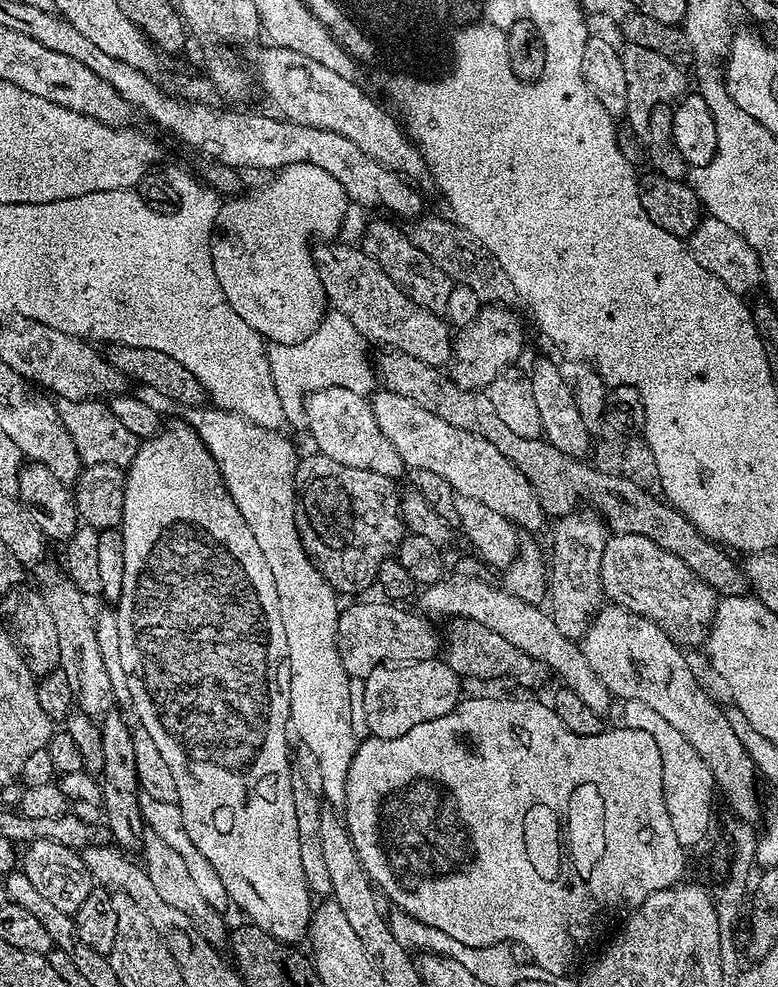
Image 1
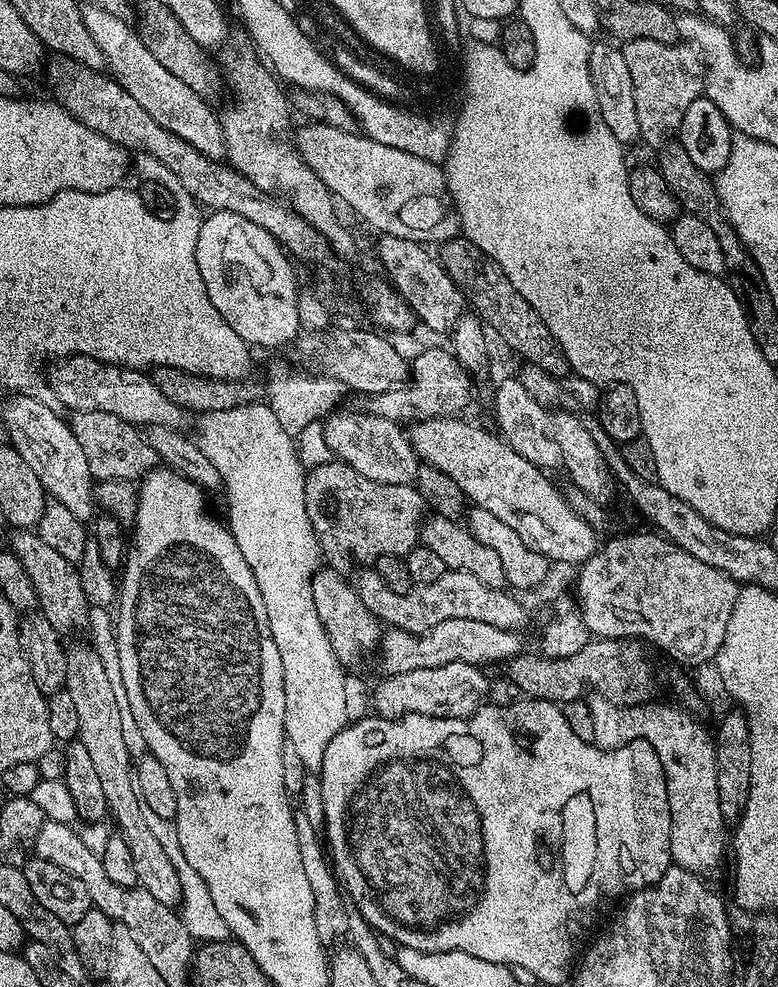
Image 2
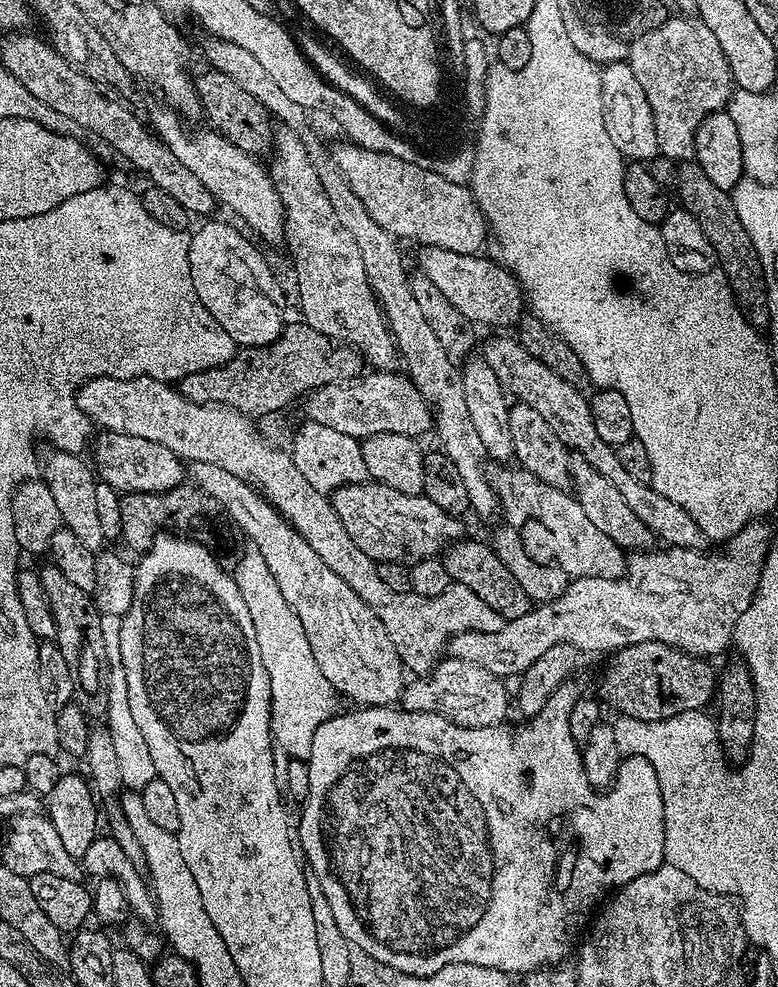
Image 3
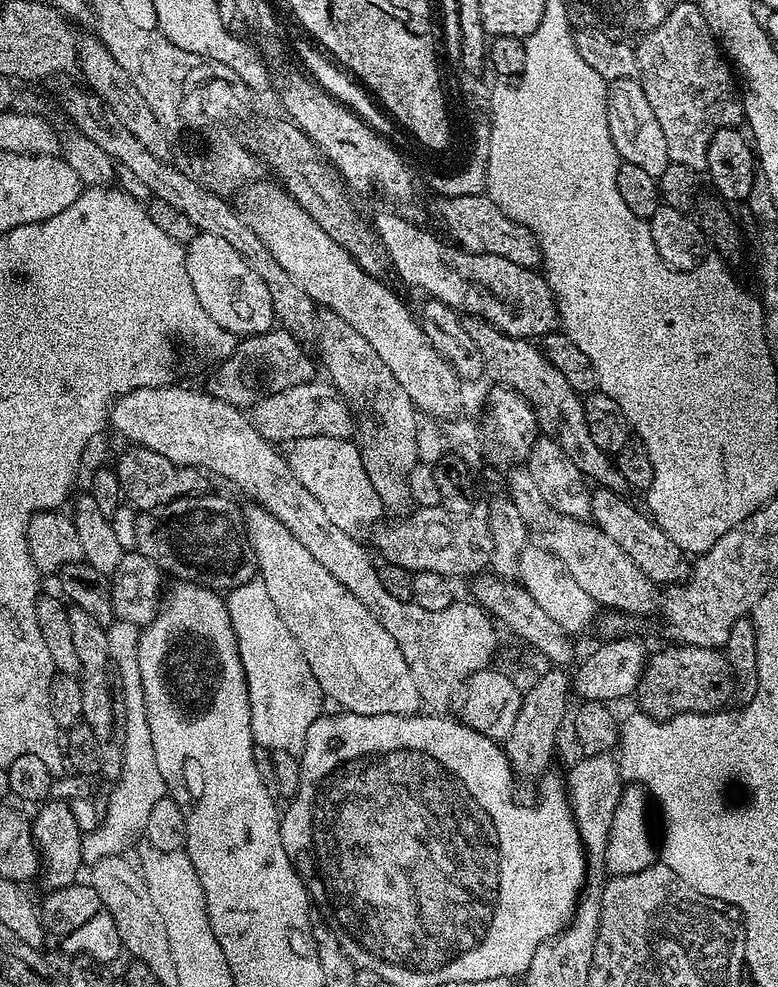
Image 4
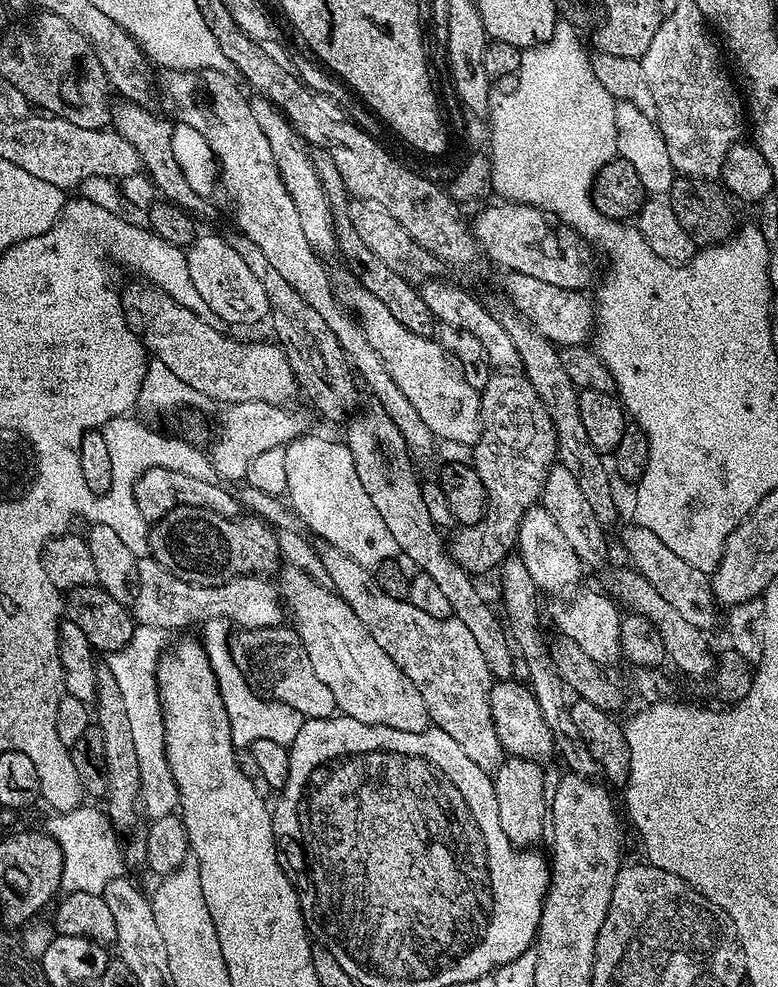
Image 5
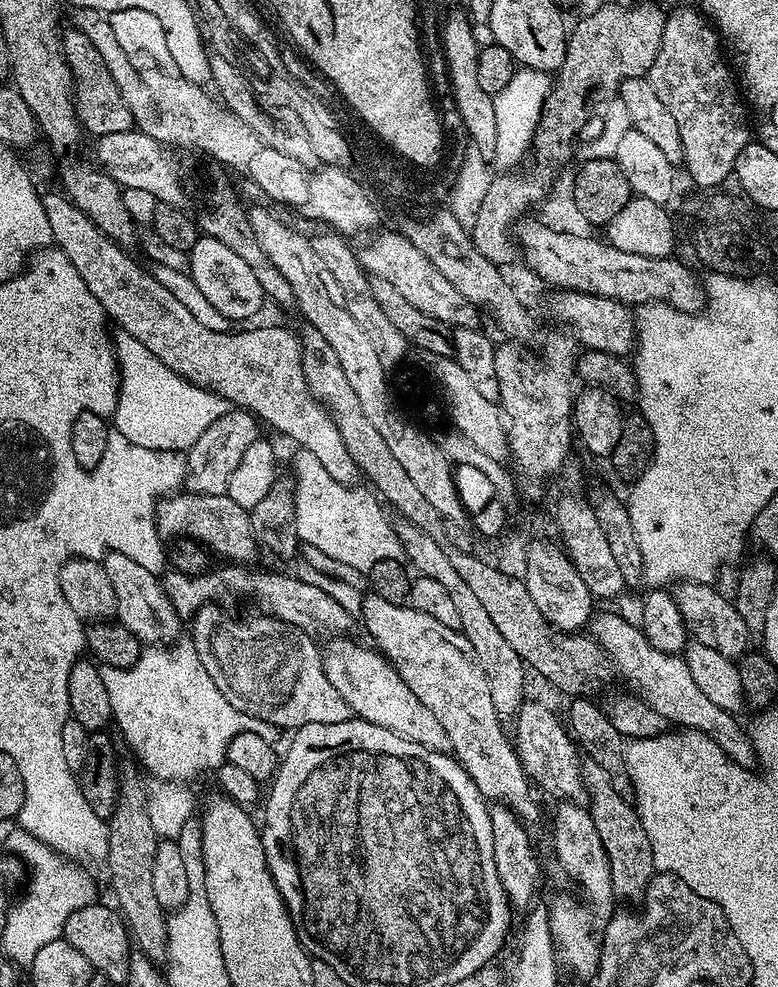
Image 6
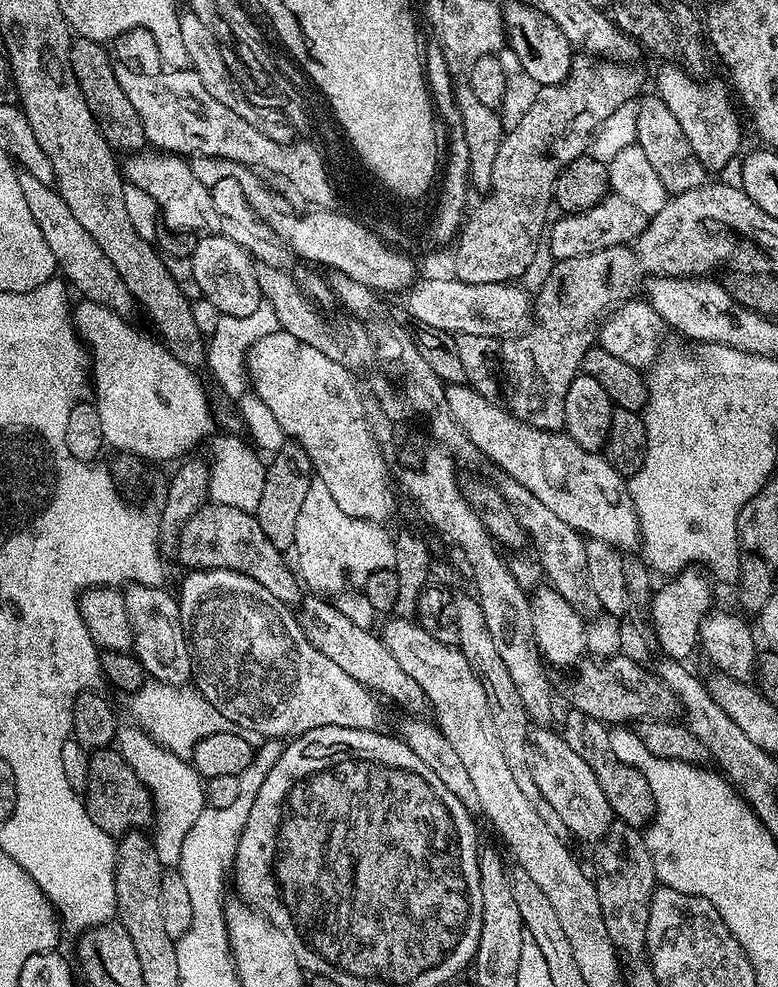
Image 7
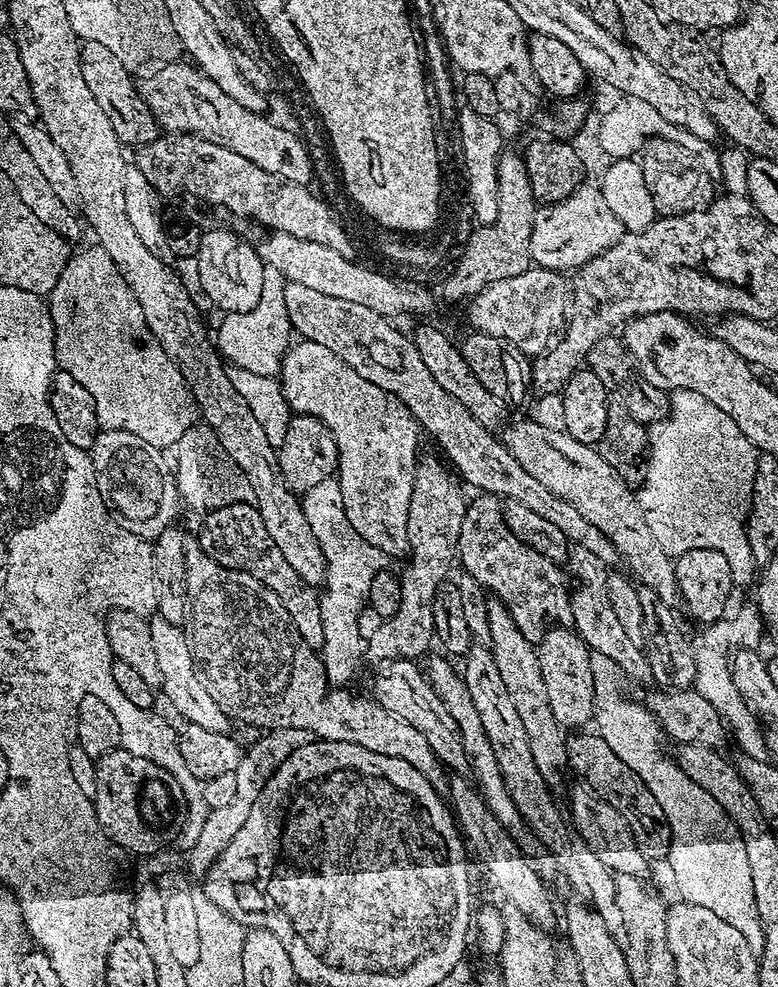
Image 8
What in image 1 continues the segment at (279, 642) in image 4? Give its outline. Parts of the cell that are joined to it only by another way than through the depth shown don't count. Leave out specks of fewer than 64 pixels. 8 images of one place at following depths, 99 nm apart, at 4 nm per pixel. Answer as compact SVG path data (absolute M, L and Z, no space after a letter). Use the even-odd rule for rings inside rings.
M186 408L182 415L183 423L196 431L215 458L228 492L250 526L250 534L254 534L274 574L290 662L290 728L295 739L297 736L301 740L299 743L318 758L321 770L319 791L323 799L331 807L343 809L346 778L358 743L352 729L352 688L348 685L350 677L342 666L336 645L336 627L340 617L337 593L306 554L298 534L296 448L283 436L283 431L263 428L237 412L227 412L225 408Z

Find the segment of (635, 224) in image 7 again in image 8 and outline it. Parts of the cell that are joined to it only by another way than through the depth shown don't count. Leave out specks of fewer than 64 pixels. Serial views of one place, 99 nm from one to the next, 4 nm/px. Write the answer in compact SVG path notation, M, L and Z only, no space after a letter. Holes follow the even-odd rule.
M581 182L566 198L537 207L530 233L531 259L541 268L575 270L609 248L621 235L620 222L603 198L599 183Z

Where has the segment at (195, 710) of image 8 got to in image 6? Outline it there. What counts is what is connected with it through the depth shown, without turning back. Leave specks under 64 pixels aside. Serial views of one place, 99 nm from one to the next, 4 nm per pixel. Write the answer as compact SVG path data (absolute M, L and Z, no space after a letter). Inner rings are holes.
M110 552L105 555L104 569L114 589L116 599L115 619L130 634L139 638L144 646L168 646L180 636L180 617L174 610L170 598L164 593L161 577L155 572L146 570L142 562L134 562L127 552Z

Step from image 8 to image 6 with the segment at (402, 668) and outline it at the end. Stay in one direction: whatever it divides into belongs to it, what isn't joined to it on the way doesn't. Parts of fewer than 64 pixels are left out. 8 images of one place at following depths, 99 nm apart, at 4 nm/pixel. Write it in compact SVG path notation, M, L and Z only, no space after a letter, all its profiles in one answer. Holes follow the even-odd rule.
M220 566L224 568L213 567L202 576L191 576L185 572L168 570L163 573L162 583L164 593L170 598L170 602L174 606L174 610L182 618L191 618L195 616L197 610L204 604L223 601L223 596L249 596L252 600L260 600L261 609L266 610L267 615L278 618L287 624L293 624L301 628L308 636L313 638L327 637L329 634L348 634L352 628L353 613L342 610L342 606L338 606L338 602L334 602L334 598L330 598L330 594L326 594L326 590L320 588L319 583L313 582L311 579L301 578L295 574L289 574L284 570L272 570L268 572L250 572L252 571L246 566Z

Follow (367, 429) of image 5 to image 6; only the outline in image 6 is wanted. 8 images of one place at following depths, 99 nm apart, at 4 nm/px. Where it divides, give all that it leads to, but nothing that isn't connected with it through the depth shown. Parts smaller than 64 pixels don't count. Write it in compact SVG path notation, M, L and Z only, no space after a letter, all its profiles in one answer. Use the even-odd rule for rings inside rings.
M397 523L395 530L396 536L404 547L404 560L413 569L416 567L415 571L419 575L434 578L434 582L442 582L442 587L450 593L450 598L453 600L458 613L458 622L460 623L458 630L468 639L470 646L474 646L474 654L488 679L494 710L498 714L501 724L511 725L515 721L516 713L519 712L521 704L526 699L526 693L524 693L524 672L526 673L524 659L518 654L514 654L510 642L506 642L506 638L502 638L502 634L494 627L490 614L486 614L485 608L478 603L478 598L470 591L470 586L466 586L466 582L462 582L458 570L454 570L454 565L450 562L450 558L446 558L446 554L442 554L442 546L438 546L438 542L434 542L434 538L422 534L422 530L418 530L418 526L413 524Z

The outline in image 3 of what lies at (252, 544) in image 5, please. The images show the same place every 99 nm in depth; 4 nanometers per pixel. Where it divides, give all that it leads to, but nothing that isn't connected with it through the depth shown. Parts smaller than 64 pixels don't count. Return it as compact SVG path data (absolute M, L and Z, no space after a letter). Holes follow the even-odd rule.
M191 482L179 484L169 492L126 492L120 497L122 510L122 530L119 539L124 540L128 548L133 548L136 554L147 552L154 537L161 531L163 524L173 524L173 529L187 534L193 540L202 544L214 546L219 559L225 565L235 565L241 555L241 545L236 545L238 529L230 514L218 502L218 498L210 498L201 488Z

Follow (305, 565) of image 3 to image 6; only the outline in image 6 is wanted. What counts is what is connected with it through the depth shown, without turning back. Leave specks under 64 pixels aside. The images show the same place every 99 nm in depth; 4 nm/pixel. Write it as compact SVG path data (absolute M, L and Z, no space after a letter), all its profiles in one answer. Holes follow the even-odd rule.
M332 638L327 641L328 649L322 652L326 678L342 698L346 698L346 706L350 706L353 717L370 722L374 726L382 726L410 742L418 742L435 752L452 752L450 738L446 738L446 730L442 730L442 722L430 714L429 708L418 699L418 694L402 682L396 669L380 655L375 647L363 648L360 644L348 640L352 638Z

